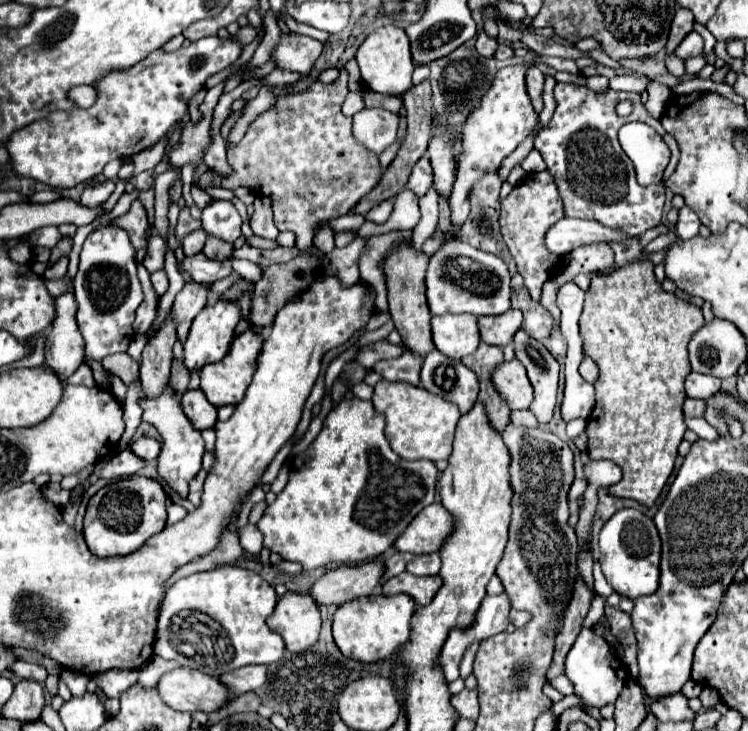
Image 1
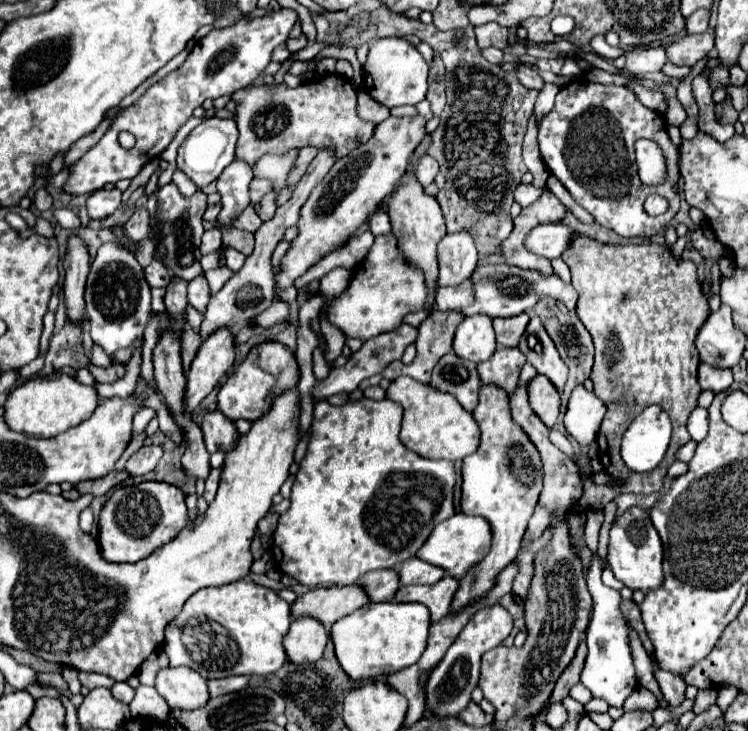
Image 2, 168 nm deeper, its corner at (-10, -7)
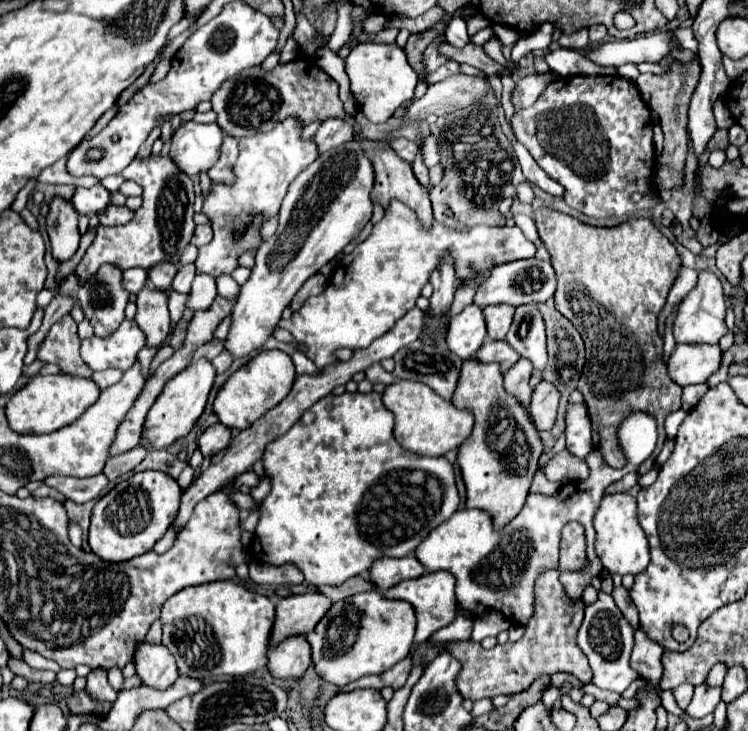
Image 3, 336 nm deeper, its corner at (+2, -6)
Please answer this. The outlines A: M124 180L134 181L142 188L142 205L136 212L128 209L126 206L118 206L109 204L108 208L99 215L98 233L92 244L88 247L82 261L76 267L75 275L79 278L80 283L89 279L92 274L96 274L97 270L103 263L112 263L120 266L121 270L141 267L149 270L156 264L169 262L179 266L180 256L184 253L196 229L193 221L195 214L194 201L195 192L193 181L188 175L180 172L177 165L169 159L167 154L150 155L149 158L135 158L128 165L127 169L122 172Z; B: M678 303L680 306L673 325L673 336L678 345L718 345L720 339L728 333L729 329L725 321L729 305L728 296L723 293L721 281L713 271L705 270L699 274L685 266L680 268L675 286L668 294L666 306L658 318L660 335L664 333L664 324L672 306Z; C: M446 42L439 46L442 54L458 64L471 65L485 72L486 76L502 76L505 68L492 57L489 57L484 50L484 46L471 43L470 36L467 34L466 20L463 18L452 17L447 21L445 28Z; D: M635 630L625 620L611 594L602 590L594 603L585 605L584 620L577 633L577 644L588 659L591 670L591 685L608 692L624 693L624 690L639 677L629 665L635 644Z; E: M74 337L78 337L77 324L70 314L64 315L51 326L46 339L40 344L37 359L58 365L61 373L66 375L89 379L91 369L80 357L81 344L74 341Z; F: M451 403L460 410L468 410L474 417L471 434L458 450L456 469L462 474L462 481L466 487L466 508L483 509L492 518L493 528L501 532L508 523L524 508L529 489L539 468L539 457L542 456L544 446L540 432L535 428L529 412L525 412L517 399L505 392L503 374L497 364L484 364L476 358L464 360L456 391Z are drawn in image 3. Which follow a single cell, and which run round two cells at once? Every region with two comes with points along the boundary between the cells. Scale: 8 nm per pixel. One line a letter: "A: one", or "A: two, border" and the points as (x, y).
A: two, border (135, 212), (131, 219), (123, 224), (113, 226), (100, 225)
B: two, border (699, 274), (695, 286), (678, 302)
C: two, border (446, 42), (458, 48), (470, 42)
D: one
E: one
F: one

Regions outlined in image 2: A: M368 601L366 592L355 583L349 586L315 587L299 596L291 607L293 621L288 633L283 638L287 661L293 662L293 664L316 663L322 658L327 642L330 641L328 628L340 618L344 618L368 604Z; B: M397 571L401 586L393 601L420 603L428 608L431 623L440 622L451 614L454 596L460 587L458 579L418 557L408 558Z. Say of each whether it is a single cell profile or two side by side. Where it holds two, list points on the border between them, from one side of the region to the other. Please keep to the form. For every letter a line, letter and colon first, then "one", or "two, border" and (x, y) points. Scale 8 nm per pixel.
A: two, border (293, 619), (300, 616), (313, 617), (327, 628)
B: two, border (446, 575), (430, 584), (401, 585)

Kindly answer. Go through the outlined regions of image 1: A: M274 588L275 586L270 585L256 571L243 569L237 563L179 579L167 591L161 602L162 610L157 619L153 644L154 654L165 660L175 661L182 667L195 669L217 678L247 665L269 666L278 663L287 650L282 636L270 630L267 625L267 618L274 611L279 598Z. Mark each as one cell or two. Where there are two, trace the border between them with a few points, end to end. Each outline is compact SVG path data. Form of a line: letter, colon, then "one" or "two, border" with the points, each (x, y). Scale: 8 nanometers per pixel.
A: one

